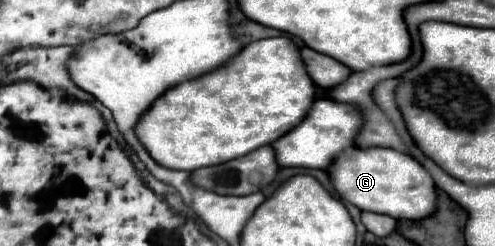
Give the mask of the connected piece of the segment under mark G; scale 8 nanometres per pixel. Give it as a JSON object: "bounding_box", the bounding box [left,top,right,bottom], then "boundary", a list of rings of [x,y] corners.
{"bounding_box":[330,148,436,222],"boundary":[[[354,148],[340,154],[330,166],[330,178],[334,188],[358,206],[362,212],[386,214],[394,220],[420,222],[436,212],[436,186],[426,168],[412,156],[390,148]]]}

